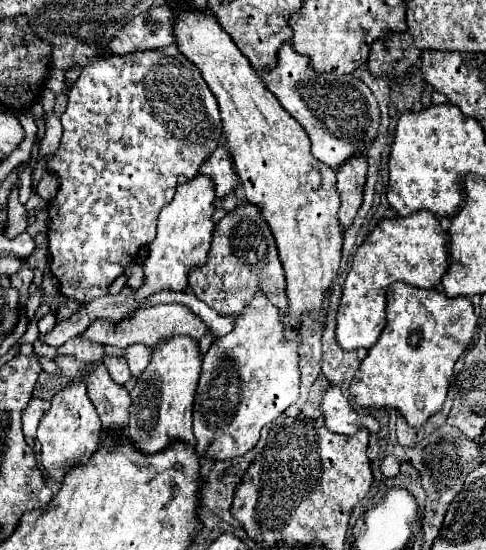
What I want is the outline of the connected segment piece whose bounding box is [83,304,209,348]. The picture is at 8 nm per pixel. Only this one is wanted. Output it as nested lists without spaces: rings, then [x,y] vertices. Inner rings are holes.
[[[157,304],[157,306],[151,306],[151,308],[141,308],[141,312],[137,312],[137,316],[133,316],[133,320],[125,320],[125,324],[121,324],[121,328],[113,328],[113,324],[109,320],[95,320],[85,332],[83,336],[93,340],[93,342],[99,342],[99,344],[113,344],[117,348],[127,348],[129,344],[149,344],[149,346],[155,346],[161,338],[169,338],[169,336],[175,336],[175,334],[187,334],[191,336],[193,340],[199,340],[205,332],[207,332],[207,324],[195,316],[189,308],[181,306],[181,304]]]

